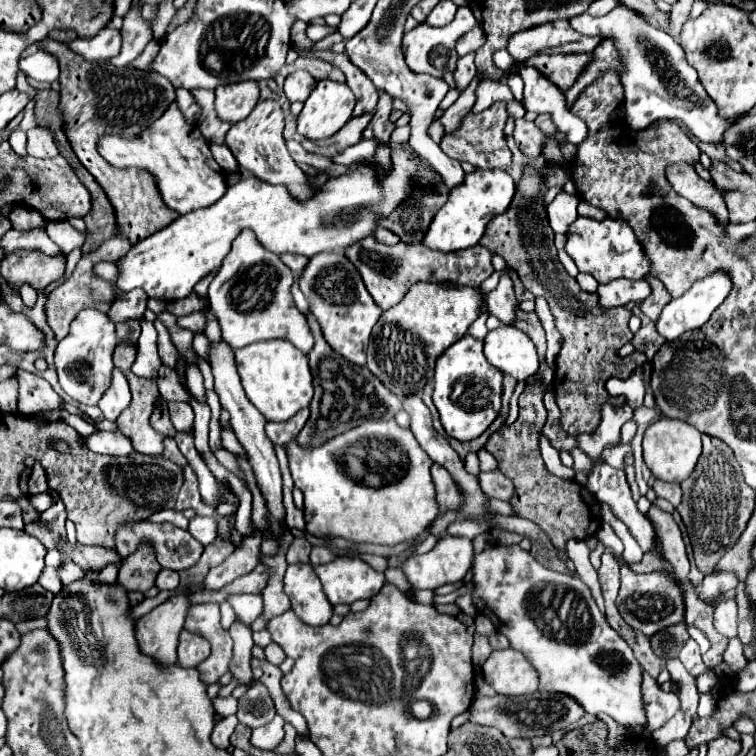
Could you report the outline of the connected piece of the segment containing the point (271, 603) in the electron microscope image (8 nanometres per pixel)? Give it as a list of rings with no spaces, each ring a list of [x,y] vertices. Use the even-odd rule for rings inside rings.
[[[286,531],[284,535],[284,545],[282,549],[274,555],[274,557],[268,557],[268,555],[262,555],[262,565],[266,565],[268,569],[268,585],[262,591],[263,598],[263,612],[250,625],[252,631],[262,631],[266,629],[266,623],[274,616],[281,615],[291,609],[291,603],[289,597],[284,593],[283,578],[284,571],[288,567],[284,555],[286,555],[286,549],[288,549],[288,541],[292,539],[292,533]]]

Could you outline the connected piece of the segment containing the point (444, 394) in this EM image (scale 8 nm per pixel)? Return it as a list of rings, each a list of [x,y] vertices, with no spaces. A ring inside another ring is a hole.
[[[464,335],[448,351],[444,351],[444,355],[436,359],[432,399],[440,413],[442,427],[450,437],[460,441],[472,441],[480,437],[498,417],[500,395],[502,395],[502,373],[486,361],[482,353],[482,341]]]

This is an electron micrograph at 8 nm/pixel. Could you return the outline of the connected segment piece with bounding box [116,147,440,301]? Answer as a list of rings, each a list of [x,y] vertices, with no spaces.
[[[402,147],[392,149],[392,169],[382,171],[372,161],[360,163],[358,169],[352,169],[348,175],[332,177],[326,181],[324,189],[316,193],[316,199],[312,201],[296,201],[294,197],[288,197],[288,191],[280,185],[264,183],[256,177],[242,177],[236,185],[228,187],[228,193],[216,205],[210,205],[208,209],[198,209],[188,215],[178,217],[164,229],[156,231],[154,235],[138,241],[122,259],[118,259],[118,287],[122,291],[132,291],[136,287],[144,289],[148,297],[160,299],[160,301],[176,301],[182,297],[188,297],[194,289],[194,285],[208,275],[210,271],[218,269],[222,259],[230,251],[230,243],[242,229],[252,229],[258,237],[258,241],[272,253],[298,253],[306,257],[314,257],[322,251],[342,251],[348,245],[360,241],[360,237],[366,237],[376,229],[376,221],[380,215],[388,215],[410,191],[414,185],[428,185],[428,189],[434,189],[440,185],[440,179],[436,173],[426,169],[420,159],[416,159],[412,153],[408,153]]]

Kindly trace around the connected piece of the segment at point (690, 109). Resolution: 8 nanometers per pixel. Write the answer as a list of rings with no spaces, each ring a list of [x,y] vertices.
[[[618,5],[614,7],[608,15],[604,17],[592,17],[588,13],[580,15],[580,17],[572,17],[570,25],[584,35],[598,35],[602,39],[610,39],[616,47],[616,51],[620,53],[620,83],[624,87],[624,111],[626,111],[626,123],[632,129],[644,129],[648,127],[652,121],[658,119],[676,119],[680,123],[684,123],[690,133],[706,143],[720,143],[720,137],[724,133],[724,129],[728,127],[728,123],[732,121],[724,121],[716,115],[716,105],[714,101],[708,97],[708,93],[704,91],[702,83],[698,81],[698,73],[694,67],[688,65],[686,61],[686,53],[684,49],[662,29],[658,29],[656,25],[652,25],[644,15],[636,13],[634,9],[626,7],[626,5]]]

